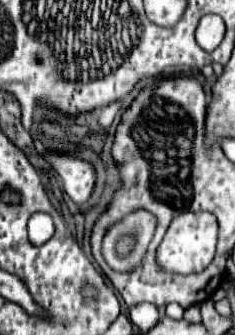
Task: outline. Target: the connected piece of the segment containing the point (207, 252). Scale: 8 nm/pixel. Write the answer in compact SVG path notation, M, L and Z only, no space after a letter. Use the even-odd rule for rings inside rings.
M196 212L196 222L180 226L176 232L176 244L158 246L156 264L172 274L202 272L214 260L218 242L218 224L214 214Z

